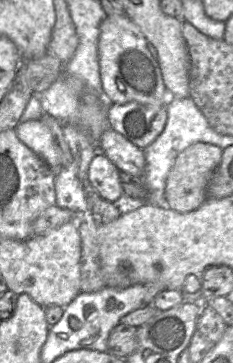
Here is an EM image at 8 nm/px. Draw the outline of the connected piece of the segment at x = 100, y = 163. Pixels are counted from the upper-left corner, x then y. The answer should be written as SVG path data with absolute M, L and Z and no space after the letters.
M99 151L90 163L88 180L103 199L116 202L124 195L119 172L118 167Z

